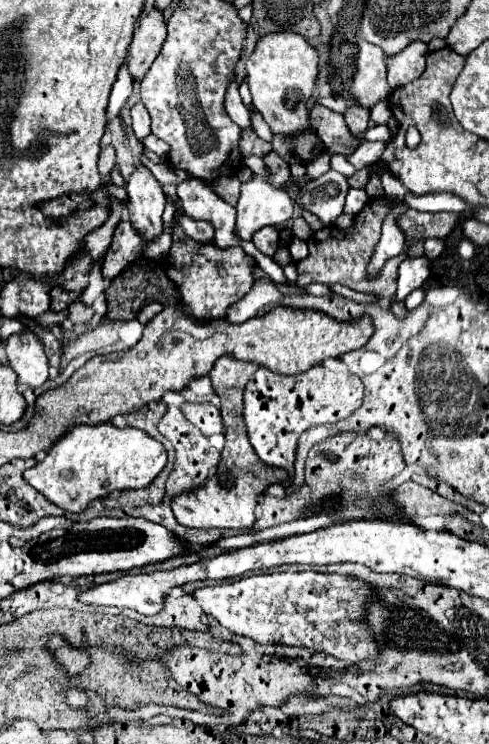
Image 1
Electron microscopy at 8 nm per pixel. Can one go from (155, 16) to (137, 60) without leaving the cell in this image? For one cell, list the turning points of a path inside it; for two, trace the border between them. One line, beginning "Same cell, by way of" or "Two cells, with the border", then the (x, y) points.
Same cell, by way of (141, 38)

